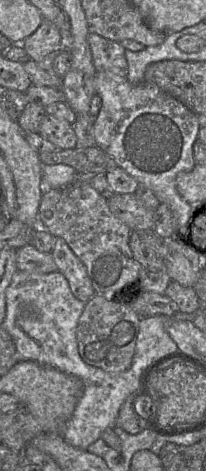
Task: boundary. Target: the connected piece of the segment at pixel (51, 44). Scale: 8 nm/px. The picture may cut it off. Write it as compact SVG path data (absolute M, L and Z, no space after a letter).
M42 20L39 28L23 41L23 48L31 60L43 60L51 52L63 47L63 34L49 20Z

